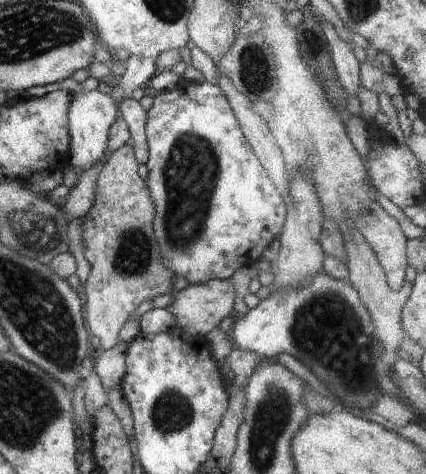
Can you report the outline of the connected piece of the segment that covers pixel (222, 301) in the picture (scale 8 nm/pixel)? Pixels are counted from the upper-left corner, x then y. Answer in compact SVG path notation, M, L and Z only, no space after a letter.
M210 280L203 284L190 284L179 291L178 296L174 293L174 297L175 300L169 310L174 314L178 327L193 337L207 336L213 329L219 327L223 319L235 315L236 292L230 280Z

